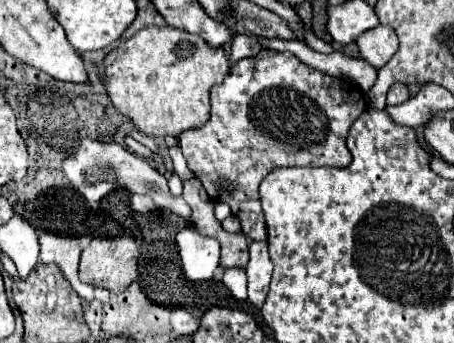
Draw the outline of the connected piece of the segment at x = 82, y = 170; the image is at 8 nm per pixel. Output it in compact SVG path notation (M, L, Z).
M83 140L77 154L71 154L63 162L63 172L71 180L71 184L89 200L99 202L103 196L107 196L115 188L125 188L133 194L147 194L153 198L155 206L161 210L169 210L185 220L191 218L191 208L183 202L183 196L173 198L167 186L167 178L159 174L151 164L147 164L143 158L137 158L135 154L127 152L121 144L115 142L99 142L99 140Z

